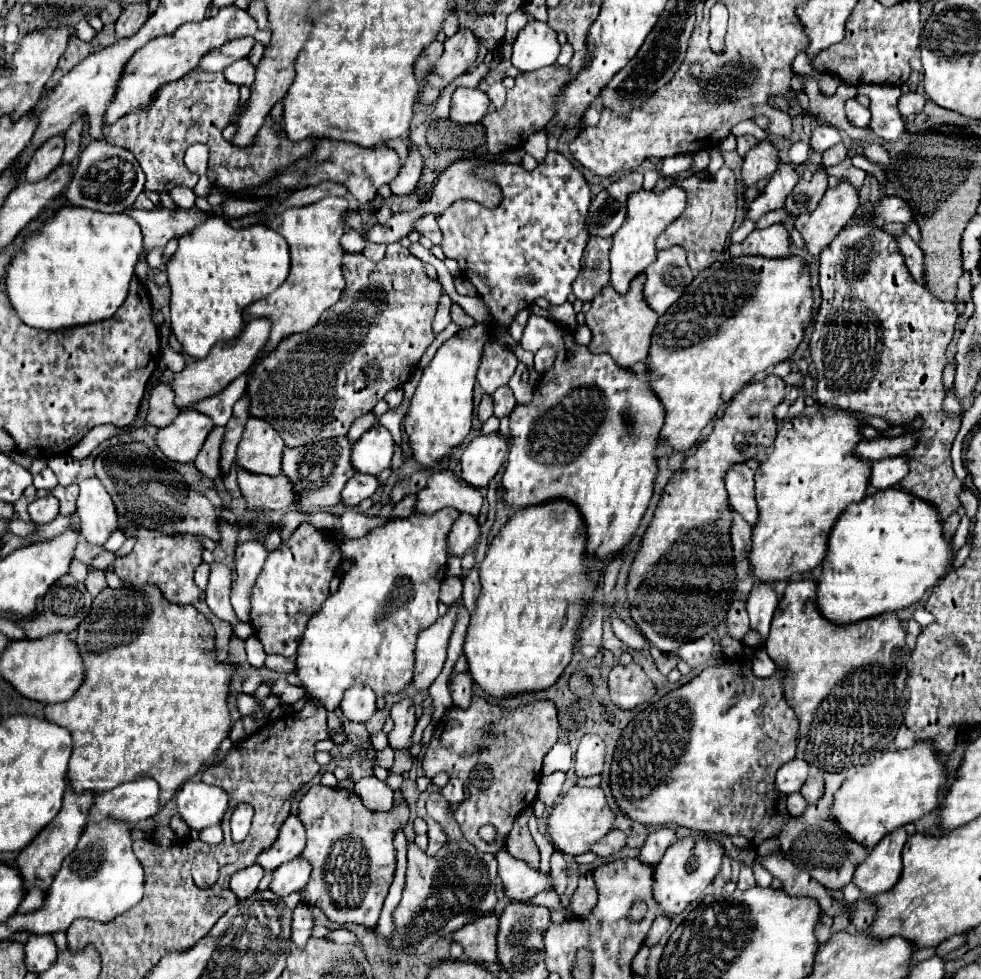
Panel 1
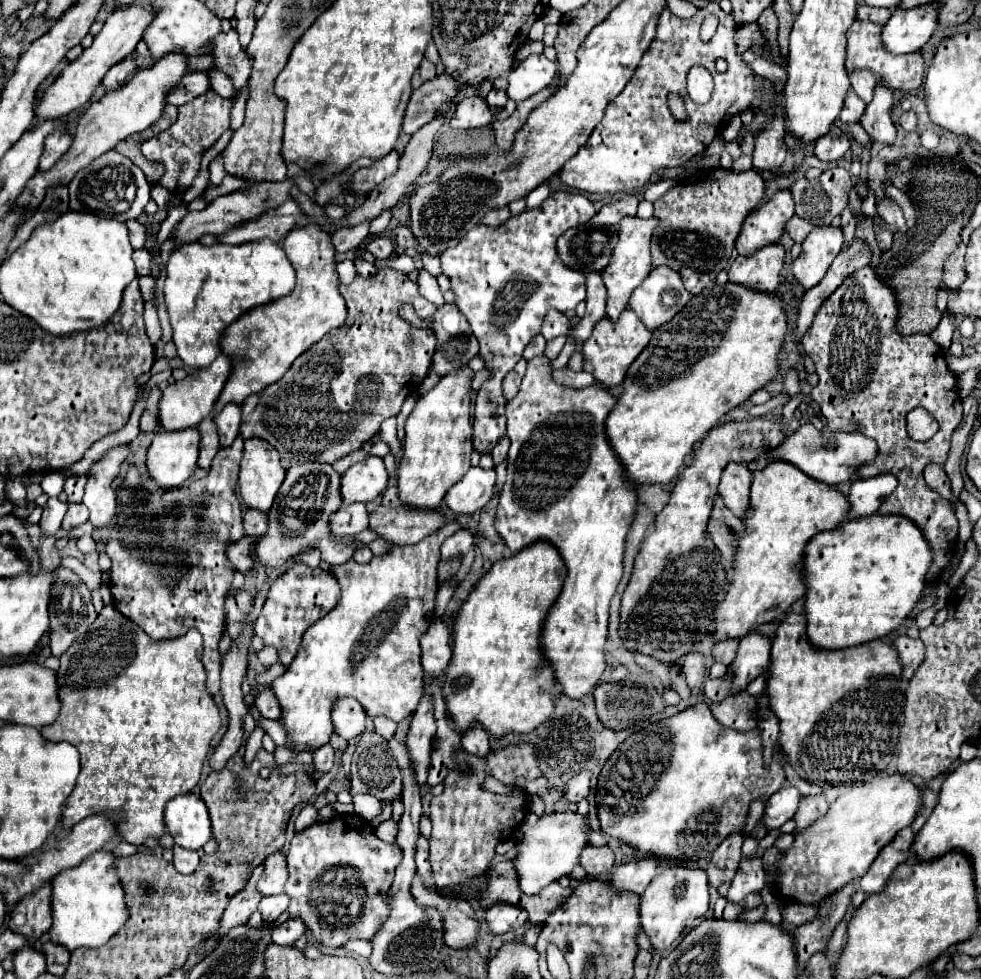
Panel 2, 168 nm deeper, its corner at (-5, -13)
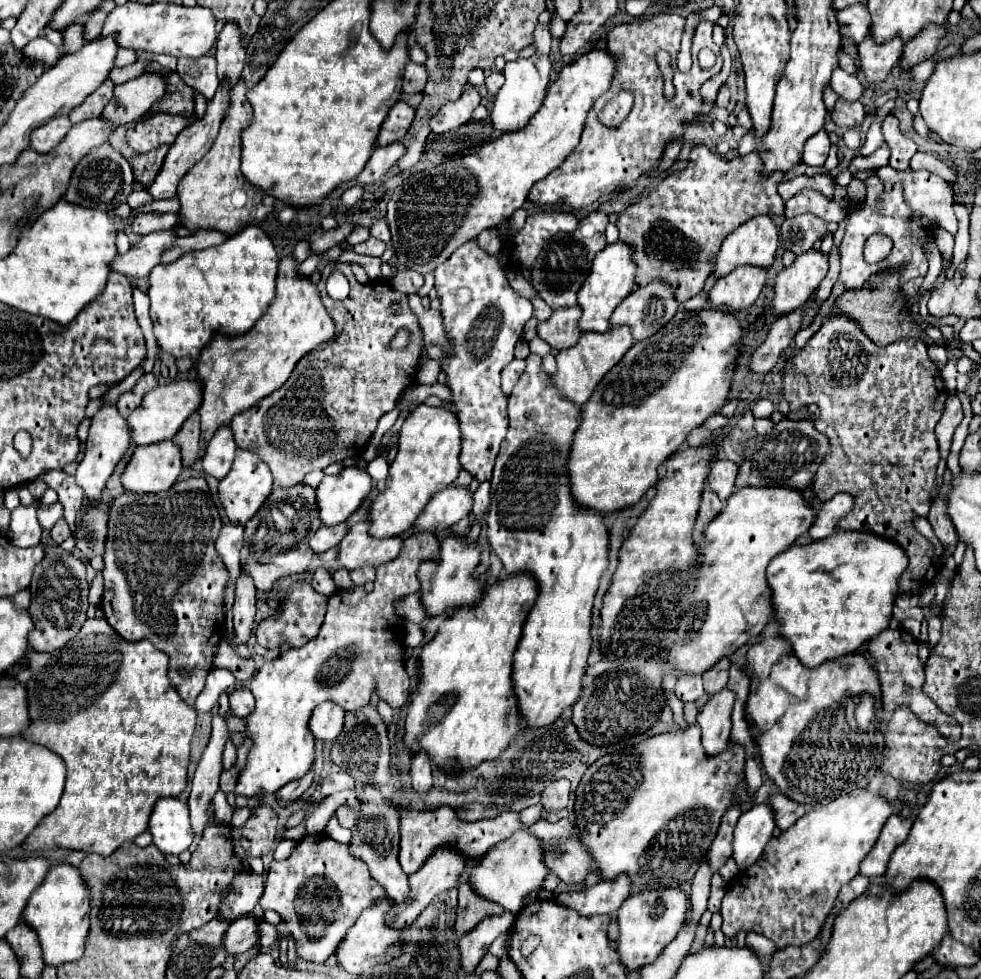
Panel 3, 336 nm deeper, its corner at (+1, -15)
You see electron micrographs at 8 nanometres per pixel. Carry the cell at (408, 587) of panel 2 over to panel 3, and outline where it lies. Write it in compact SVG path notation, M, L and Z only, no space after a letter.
M419 533L411 535L403 541L401 553L377 567L377 579L375 579L375 589L371 593L365 593L363 587L353 587L335 593L327 601L327 615L321 625L321 631L315 639L311 639L307 645L299 649L289 649L281 653L277 659L265 663L261 671L251 679L249 687L251 693L255 695L255 709L251 715L245 717L247 729L245 729L245 739L251 739L253 745L247 753L247 763L239 771L237 785L233 789L235 795L245 795L247 799L261 795L261 793L275 793L281 787L285 787L289 781L301 779L313 763L313 753L315 753L315 737L309 733L309 717L313 709L323 703L323 701L333 701L339 703L345 709L357 711L369 703L371 693L375 691L383 701L391 705L391 709L401 709L409 697L411 697L411 681L403 661L403 625L405 621L395 615L393 603L409 593L419 591L419 579L417 579L417 567L419 563L431 559L437 555L437 539L431 533Z

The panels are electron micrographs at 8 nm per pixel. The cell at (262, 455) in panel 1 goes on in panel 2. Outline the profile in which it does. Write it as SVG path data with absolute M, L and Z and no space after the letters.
M245 439L245 451L243 451L241 473L239 473L239 493L243 503L259 511L269 511L283 483L283 477L285 477L285 469L281 467L277 449L263 439Z

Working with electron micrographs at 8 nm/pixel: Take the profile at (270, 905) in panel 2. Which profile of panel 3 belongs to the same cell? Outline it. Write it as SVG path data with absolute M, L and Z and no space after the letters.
M241 917L233 921L225 935L225 951L229 951L229 955L233 957L239 957L247 949L251 949L257 941L257 925L259 921L255 921L253 917Z

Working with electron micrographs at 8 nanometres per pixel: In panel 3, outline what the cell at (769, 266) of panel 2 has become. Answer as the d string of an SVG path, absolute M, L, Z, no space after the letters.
M737 267L727 277L715 281L709 291L709 303L713 307L727 307L731 311L747 309L759 297L765 285L765 275L767 271L759 267Z

